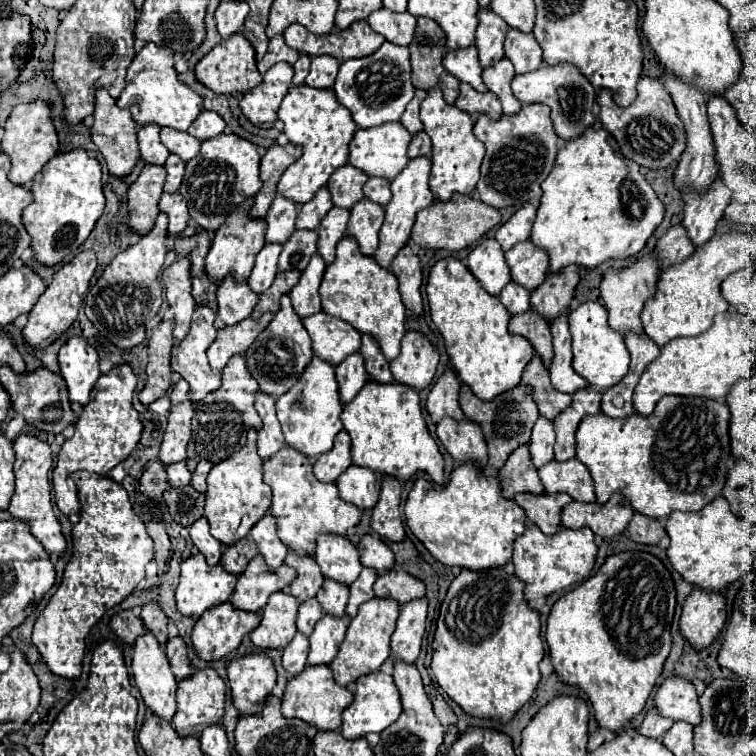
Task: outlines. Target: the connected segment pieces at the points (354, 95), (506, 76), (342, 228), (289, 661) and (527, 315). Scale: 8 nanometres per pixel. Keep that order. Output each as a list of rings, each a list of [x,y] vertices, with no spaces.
[[[383,43],[367,59],[347,59],[341,63],[339,75],[335,79],[335,95],[341,105],[345,105],[357,127],[375,127],[389,121],[399,121],[407,103],[415,95],[411,83],[411,59],[407,47],[395,47],[395,43]]]
[[[507,57],[499,59],[499,63],[493,63],[491,67],[487,67],[483,71],[483,83],[487,85],[489,91],[493,91],[501,99],[503,113],[507,113],[507,115],[513,115],[523,107],[519,103],[519,99],[515,99],[515,95],[511,91],[513,75],[515,75],[515,71],[513,71],[511,61]]]
[[[333,207],[321,221],[317,229],[319,233],[317,253],[325,259],[325,263],[331,263],[335,259],[335,245],[347,233],[347,223],[349,223],[349,209],[343,207]]]
[[[297,633],[293,641],[283,649],[283,667],[287,669],[289,675],[293,677],[299,675],[307,665],[307,647],[309,647],[309,637]]]
[[[531,309],[519,315],[513,315],[509,321],[511,333],[527,337],[547,367],[551,365],[551,359],[553,359],[553,343],[551,343],[549,327],[551,325],[547,323],[547,319],[541,319],[541,315],[535,315],[535,311]]]

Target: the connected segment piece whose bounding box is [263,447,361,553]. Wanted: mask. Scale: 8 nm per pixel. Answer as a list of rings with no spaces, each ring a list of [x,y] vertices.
[[[283,447],[279,455],[273,455],[263,463],[263,479],[273,489],[271,515],[277,521],[277,535],[289,549],[313,553],[319,533],[347,535],[347,531],[361,521],[361,511],[339,499],[337,485],[315,479],[311,459],[299,455],[299,451],[291,451],[291,447]]]

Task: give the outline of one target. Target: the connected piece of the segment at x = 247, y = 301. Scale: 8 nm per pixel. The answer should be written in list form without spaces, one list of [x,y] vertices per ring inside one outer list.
[[[227,275],[217,291],[219,309],[217,315],[223,319],[225,325],[235,325],[247,319],[257,305],[259,295],[247,287],[245,281],[235,281],[233,275]]]

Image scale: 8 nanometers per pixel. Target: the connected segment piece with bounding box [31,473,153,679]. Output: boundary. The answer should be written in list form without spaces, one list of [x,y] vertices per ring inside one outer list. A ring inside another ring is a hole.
[[[79,473],[79,523],[73,527],[73,557],[45,609],[33,625],[33,643],[55,675],[75,679],[81,675],[85,637],[101,615],[121,603],[145,577],[145,565],[153,559],[153,539],[145,523],[135,515],[129,495],[109,475]]]

